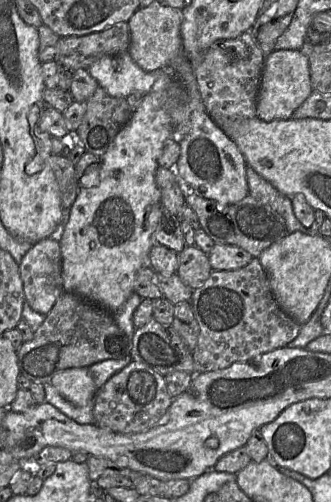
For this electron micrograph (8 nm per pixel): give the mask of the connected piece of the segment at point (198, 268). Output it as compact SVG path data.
M186 246L178 254L177 275L192 290L202 286L212 272L209 258L197 246Z

